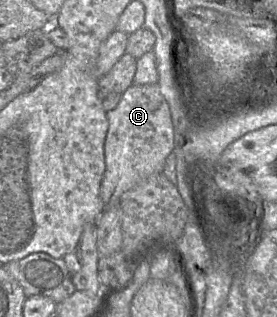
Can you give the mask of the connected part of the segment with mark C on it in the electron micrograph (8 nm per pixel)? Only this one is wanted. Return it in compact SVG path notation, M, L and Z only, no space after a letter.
M157 83L128 87L118 105L107 112L108 130L104 142L105 172L100 186L103 204L119 205L121 195L155 173L162 173L167 157L175 148L170 109Z

